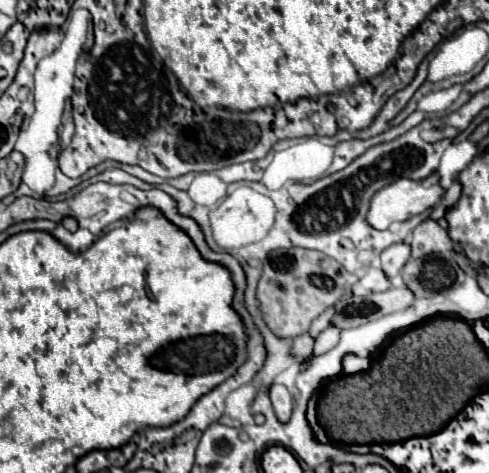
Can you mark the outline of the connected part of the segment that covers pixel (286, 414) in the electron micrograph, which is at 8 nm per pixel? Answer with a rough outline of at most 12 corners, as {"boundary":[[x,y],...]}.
{"boundary":[[272,385],[270,399],[278,421],[290,421],[294,409],[286,387]]}

